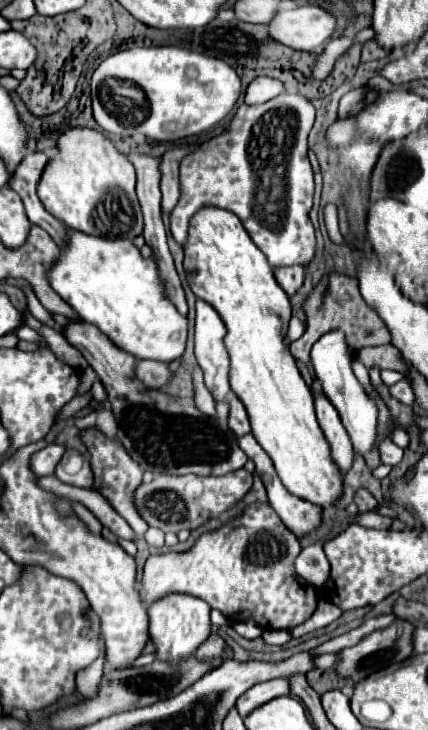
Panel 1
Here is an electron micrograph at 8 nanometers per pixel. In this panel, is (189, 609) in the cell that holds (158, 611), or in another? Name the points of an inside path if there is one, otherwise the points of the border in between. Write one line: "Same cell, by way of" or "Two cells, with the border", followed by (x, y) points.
Same cell, by way of (170, 601)

